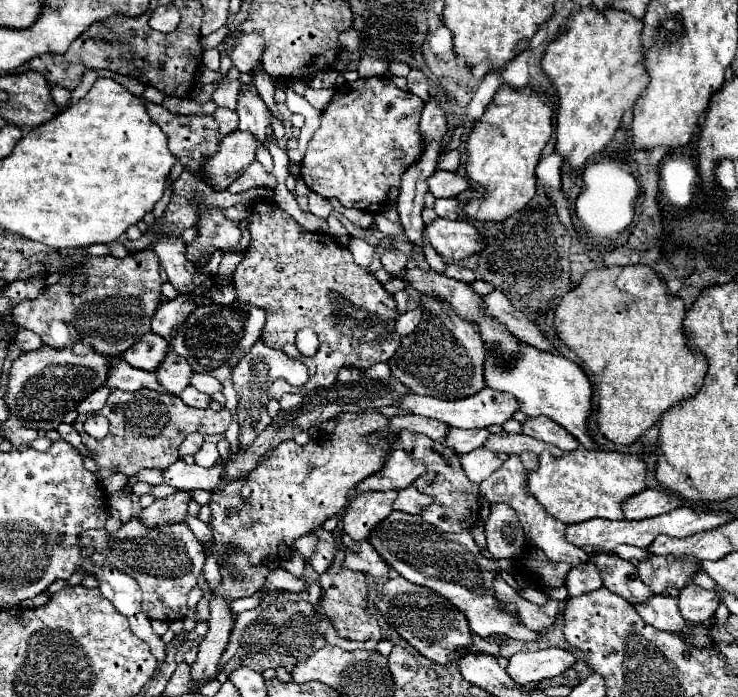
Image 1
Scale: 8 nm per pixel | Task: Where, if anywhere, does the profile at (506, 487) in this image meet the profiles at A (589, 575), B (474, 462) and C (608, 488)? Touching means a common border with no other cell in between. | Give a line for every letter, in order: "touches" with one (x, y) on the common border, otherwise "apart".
A: touches (580, 564)
B: touches (494, 470)
C: touches (540, 503)

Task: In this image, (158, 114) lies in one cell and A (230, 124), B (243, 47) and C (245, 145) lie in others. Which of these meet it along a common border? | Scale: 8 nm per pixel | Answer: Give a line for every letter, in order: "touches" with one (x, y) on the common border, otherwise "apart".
A: touches (217, 124)
B: apart
C: touches (210, 156)

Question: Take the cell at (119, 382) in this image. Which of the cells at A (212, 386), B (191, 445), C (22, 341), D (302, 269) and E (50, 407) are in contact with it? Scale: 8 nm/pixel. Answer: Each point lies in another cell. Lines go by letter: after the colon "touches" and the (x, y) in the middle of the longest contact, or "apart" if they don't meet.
A: apart
B: apart
C: apart
D: apart
E: touches (106, 370)

